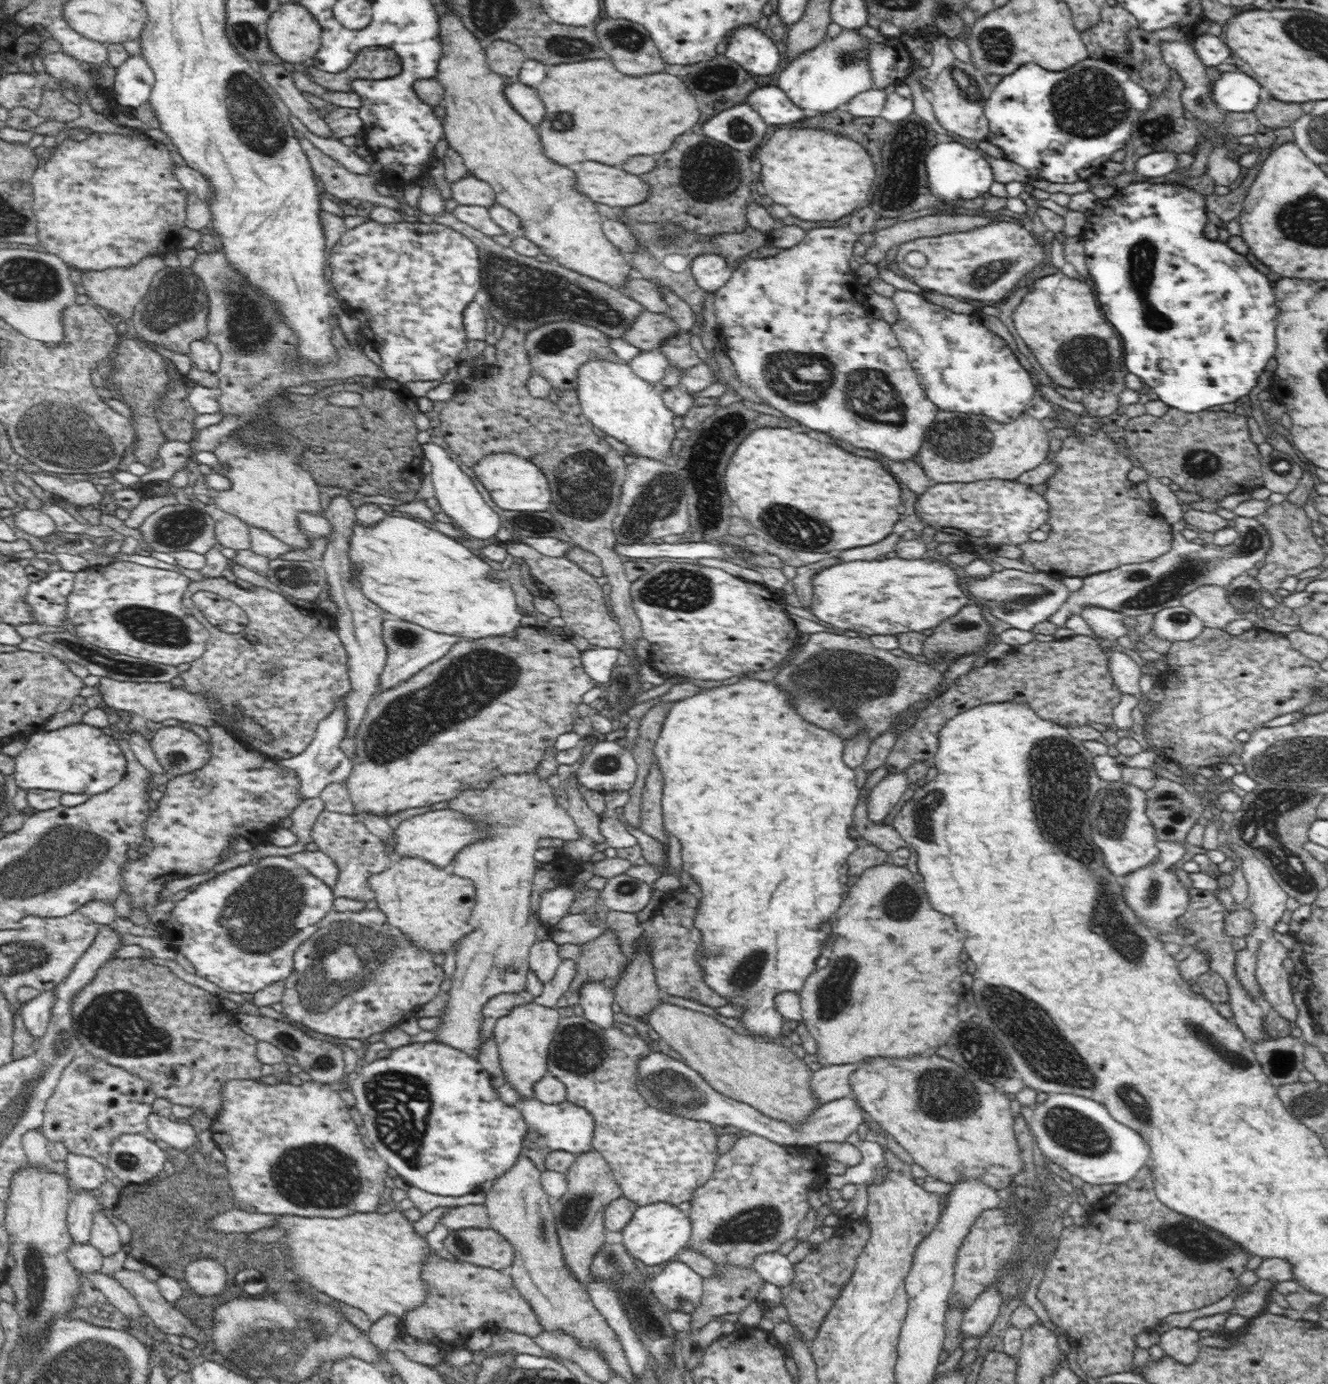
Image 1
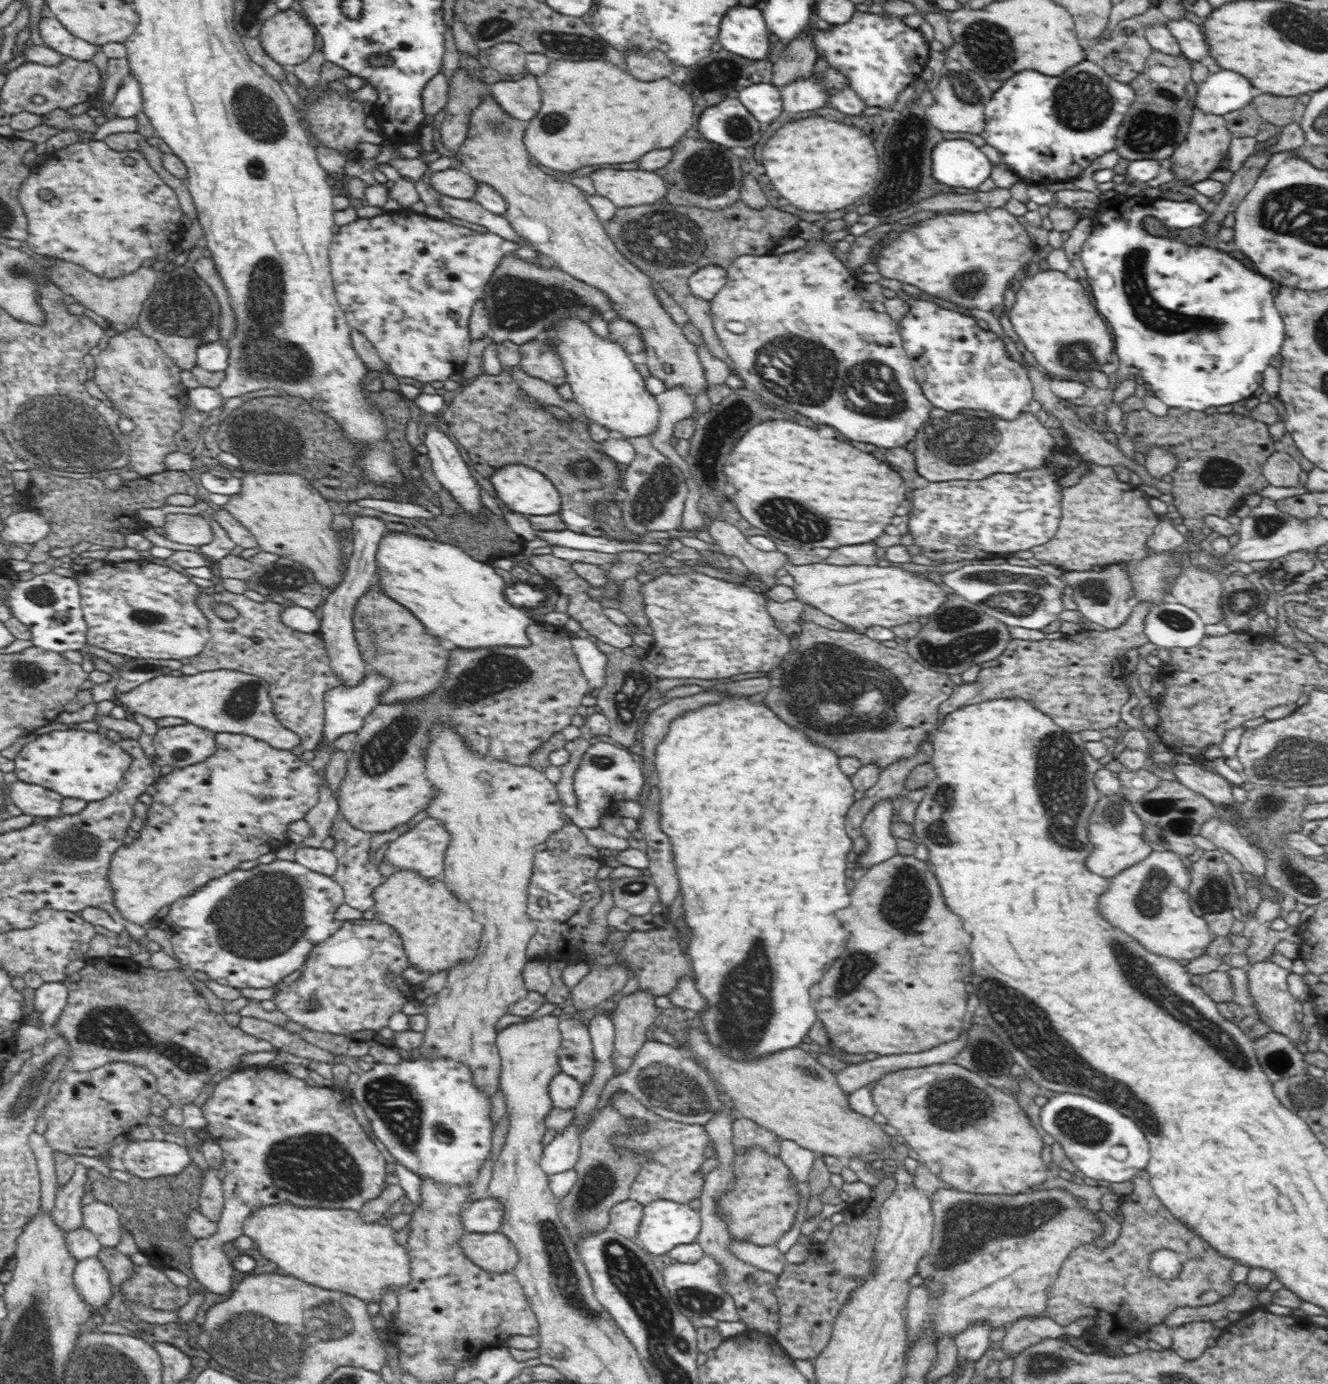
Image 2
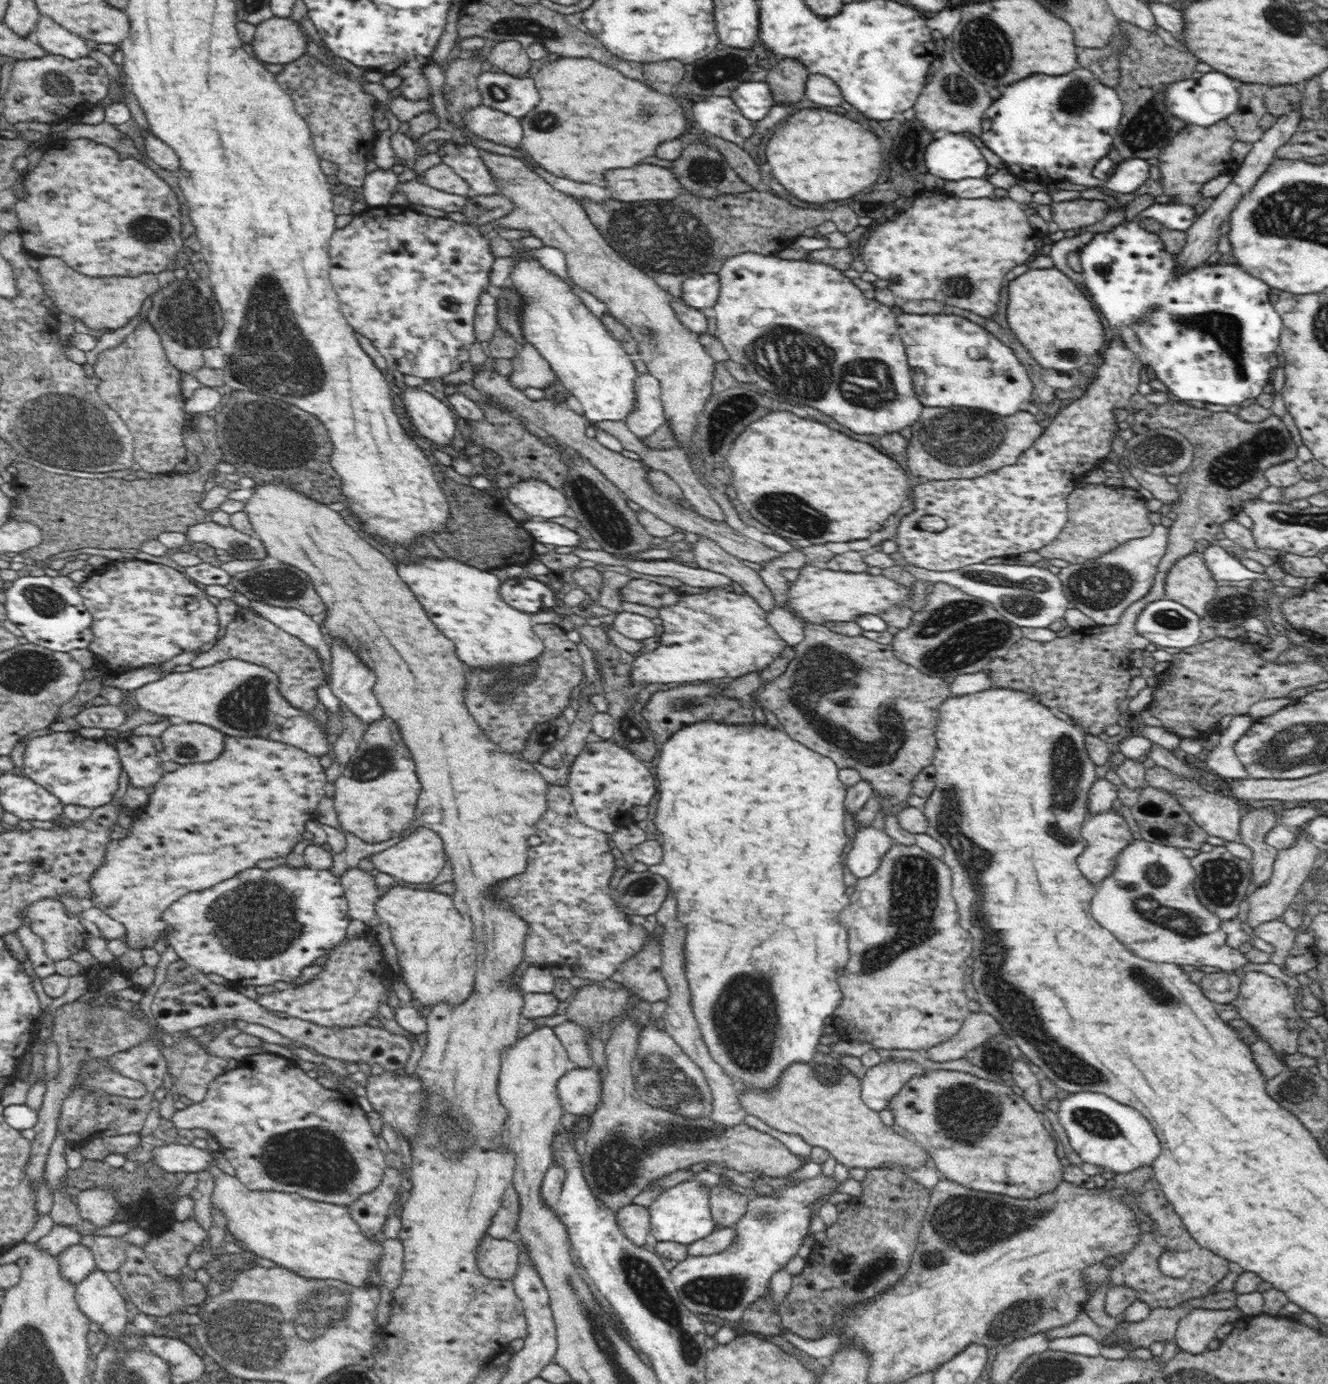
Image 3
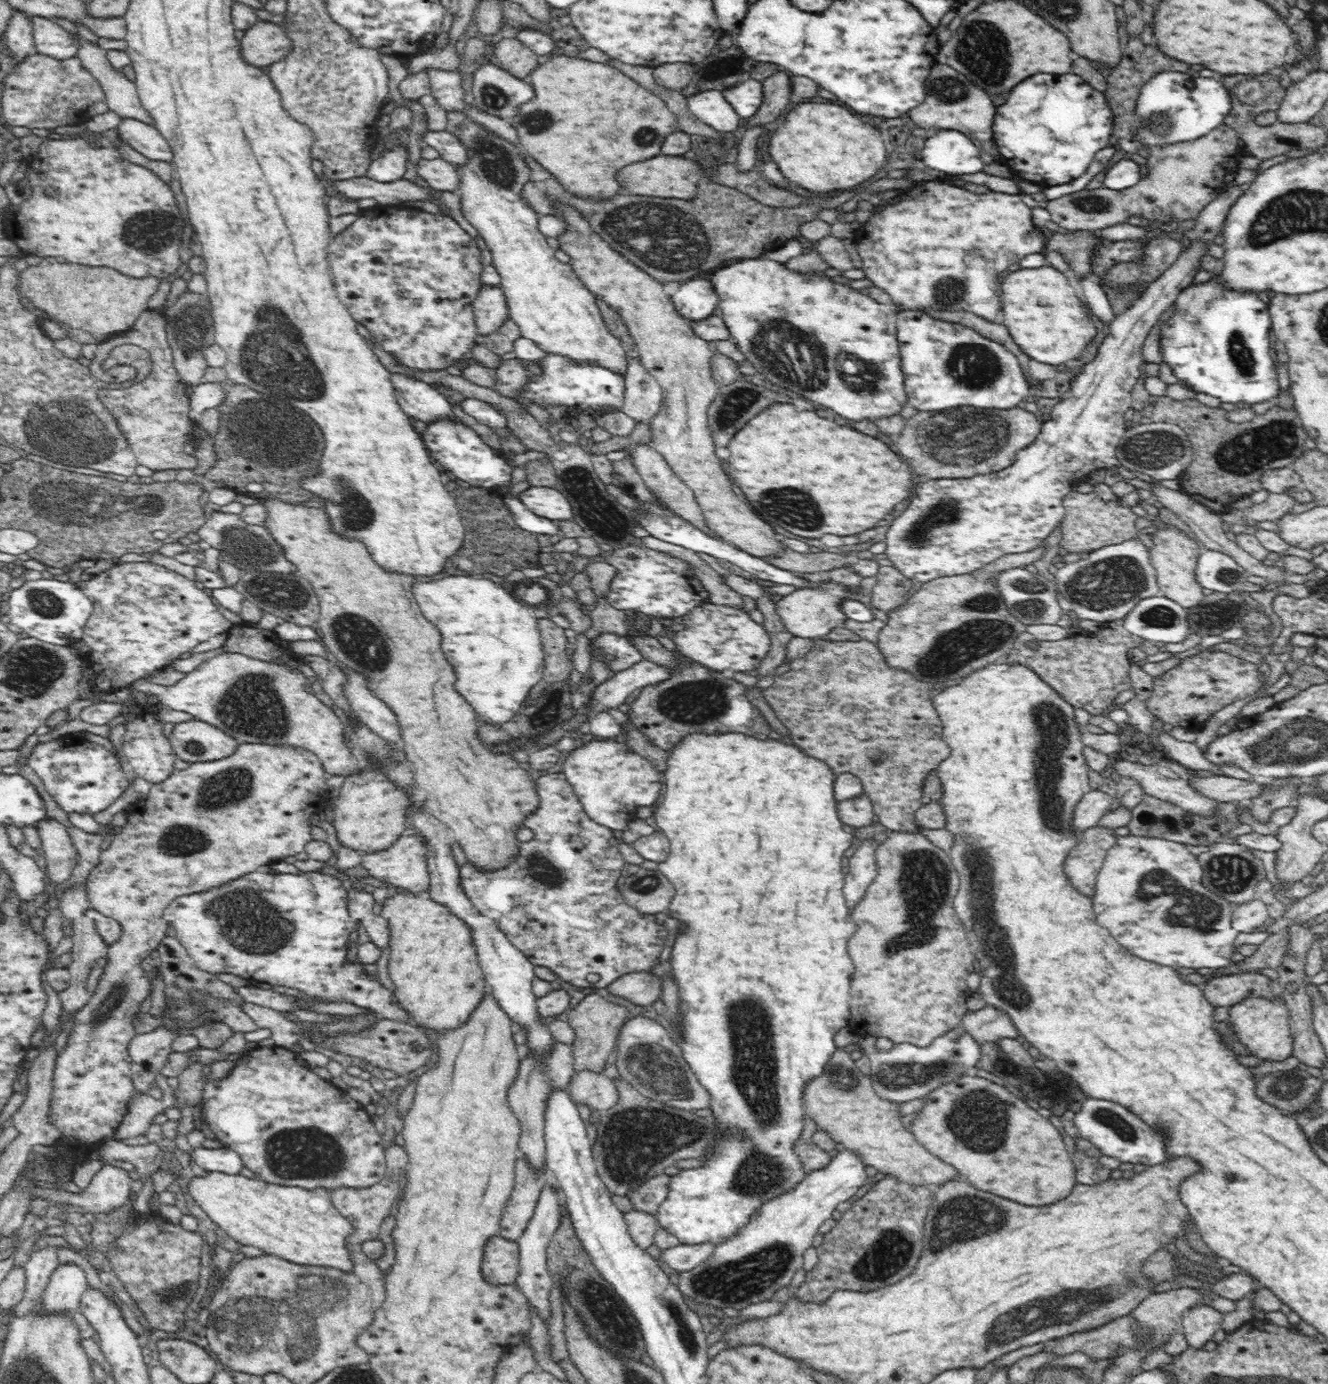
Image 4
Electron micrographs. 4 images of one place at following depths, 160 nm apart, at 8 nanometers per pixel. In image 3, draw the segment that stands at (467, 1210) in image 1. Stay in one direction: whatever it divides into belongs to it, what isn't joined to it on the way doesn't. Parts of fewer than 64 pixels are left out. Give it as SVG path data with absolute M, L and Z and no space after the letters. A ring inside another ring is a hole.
M512 1188L508 1189L506 1198L503 1198L500 1209L494 1214L486 1234L497 1239L513 1237L520 1214L519 1194Z

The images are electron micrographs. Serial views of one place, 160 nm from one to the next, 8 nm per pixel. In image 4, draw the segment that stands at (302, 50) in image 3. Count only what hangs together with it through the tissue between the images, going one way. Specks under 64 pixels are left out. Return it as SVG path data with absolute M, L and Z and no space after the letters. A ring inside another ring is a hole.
M270 21L254 23L240 41L241 57L252 66L270 66L291 51L291 38L280 24Z

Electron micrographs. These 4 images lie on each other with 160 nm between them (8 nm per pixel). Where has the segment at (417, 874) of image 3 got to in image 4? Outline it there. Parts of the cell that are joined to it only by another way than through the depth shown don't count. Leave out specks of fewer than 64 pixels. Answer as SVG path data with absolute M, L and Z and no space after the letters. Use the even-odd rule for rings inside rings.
M410 831L398 838L390 848L364 855L361 860L361 866L369 872L369 876L378 878L378 880L384 880L386 884L393 884L400 888L408 889L412 895L425 895L426 890L429 888L429 872L427 872L427 858L425 858L426 851L427 848L425 848L423 838L417 833Z

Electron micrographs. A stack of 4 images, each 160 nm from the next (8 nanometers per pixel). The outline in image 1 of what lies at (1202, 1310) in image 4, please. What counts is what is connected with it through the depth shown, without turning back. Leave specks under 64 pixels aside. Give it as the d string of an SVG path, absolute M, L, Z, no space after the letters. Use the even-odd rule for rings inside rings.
M1172 1327L1160 1335L1159 1346L1166 1356L1182 1364L1192 1364L1200 1354L1202 1346L1198 1345L1200 1334L1190 1327Z

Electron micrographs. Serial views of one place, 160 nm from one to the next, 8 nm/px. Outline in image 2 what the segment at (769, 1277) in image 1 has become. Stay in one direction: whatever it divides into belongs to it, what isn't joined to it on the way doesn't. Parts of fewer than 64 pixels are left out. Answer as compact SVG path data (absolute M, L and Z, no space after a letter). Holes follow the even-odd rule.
M731 1239L729 1251L744 1263L775 1276L782 1275L786 1268L787 1260L776 1245L758 1246L746 1240Z

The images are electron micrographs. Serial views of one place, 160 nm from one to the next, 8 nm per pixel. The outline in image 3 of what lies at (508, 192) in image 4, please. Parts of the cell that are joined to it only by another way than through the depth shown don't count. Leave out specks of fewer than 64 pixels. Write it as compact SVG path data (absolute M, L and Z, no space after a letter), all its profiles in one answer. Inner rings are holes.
M524 247L517 250L517 263L508 280L524 298L523 338L535 346L563 385L582 403L588 421L592 424L605 420L624 421L635 405L634 385L639 375L630 355L564 279L544 269L532 257L518 257L526 252L533 250Z

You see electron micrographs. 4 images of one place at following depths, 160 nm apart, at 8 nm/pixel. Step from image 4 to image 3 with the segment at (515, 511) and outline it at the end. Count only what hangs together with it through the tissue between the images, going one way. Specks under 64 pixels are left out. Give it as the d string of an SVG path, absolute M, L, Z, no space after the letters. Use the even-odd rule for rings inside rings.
M526 519L522 524L534 538L535 542L553 544L557 546L575 546L580 544L580 536L560 524L548 521L548 519Z

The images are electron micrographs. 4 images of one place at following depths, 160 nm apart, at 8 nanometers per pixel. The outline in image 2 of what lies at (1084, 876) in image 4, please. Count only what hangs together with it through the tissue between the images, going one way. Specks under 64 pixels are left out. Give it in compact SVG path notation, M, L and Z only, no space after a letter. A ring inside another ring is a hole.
M1119 793L1102 795L1089 818L1088 838L1093 849L1086 858L1086 868L1110 880L1119 872L1145 859L1153 850L1142 836L1144 832L1143 820L1133 811L1132 803Z

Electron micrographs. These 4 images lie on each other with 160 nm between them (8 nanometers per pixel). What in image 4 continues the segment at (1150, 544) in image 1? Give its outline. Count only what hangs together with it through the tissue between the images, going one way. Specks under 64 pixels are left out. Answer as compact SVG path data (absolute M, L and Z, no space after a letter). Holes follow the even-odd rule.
M1070 491L1063 500L1066 509L1065 517L1061 522L1060 548L1066 550L1066 554L1074 552L1074 554L1086 555L1093 550L1120 544L1124 540L1136 539L1145 536L1145 533L1136 528L1136 514L1130 508L1118 506L1116 499L1113 501L1104 501L1095 493L1080 493L1078 491Z

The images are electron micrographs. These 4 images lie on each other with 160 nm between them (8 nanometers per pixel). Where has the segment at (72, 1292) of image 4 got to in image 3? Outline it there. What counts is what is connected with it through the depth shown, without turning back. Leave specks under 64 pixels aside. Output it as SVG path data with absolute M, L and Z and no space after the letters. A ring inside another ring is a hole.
M81 1244L68 1246L59 1256L60 1277L74 1285L80 1284L97 1268L93 1252Z

